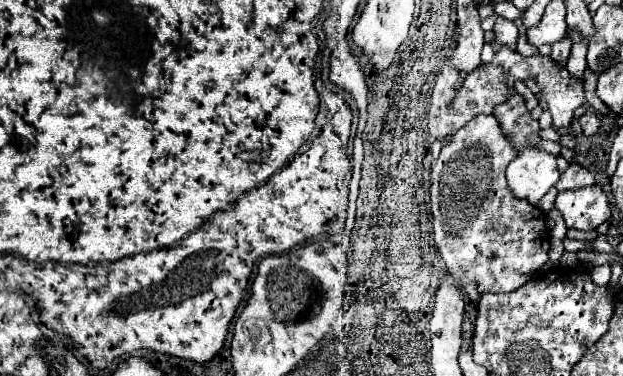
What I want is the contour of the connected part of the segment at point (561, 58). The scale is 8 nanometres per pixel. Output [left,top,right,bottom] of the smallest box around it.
[551,37,571,67]

